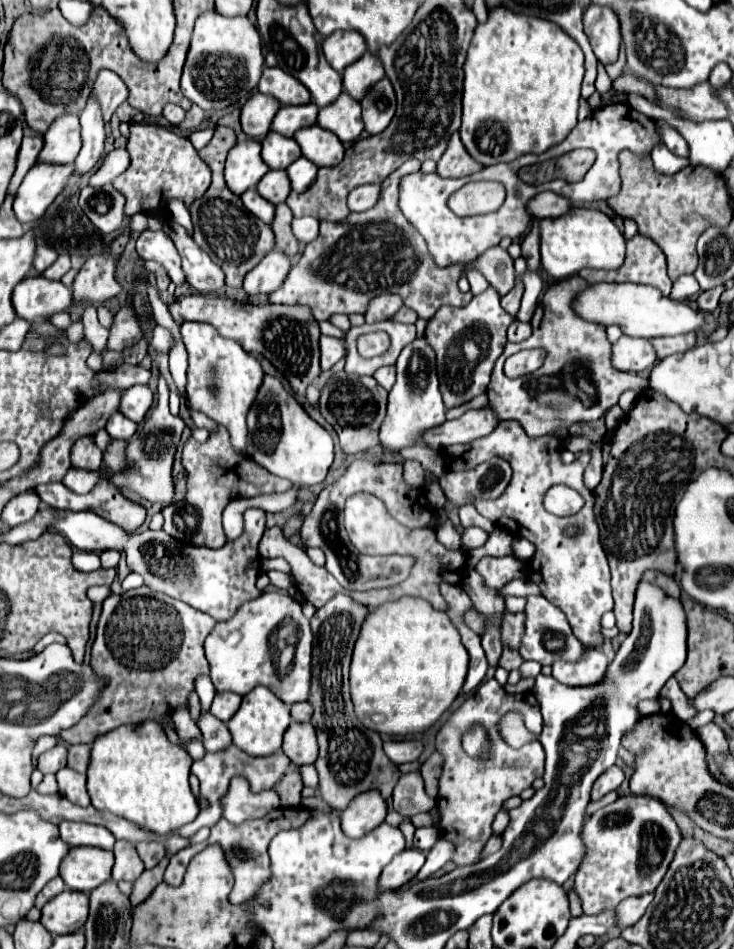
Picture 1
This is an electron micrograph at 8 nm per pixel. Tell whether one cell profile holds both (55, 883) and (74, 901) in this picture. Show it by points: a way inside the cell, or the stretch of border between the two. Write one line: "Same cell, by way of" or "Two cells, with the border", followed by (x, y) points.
Two cells, with the border (41, 909), (46, 905), (46, 902), (49, 902), (52, 898), (54, 898), (54, 896), (61, 894), (66, 889)

